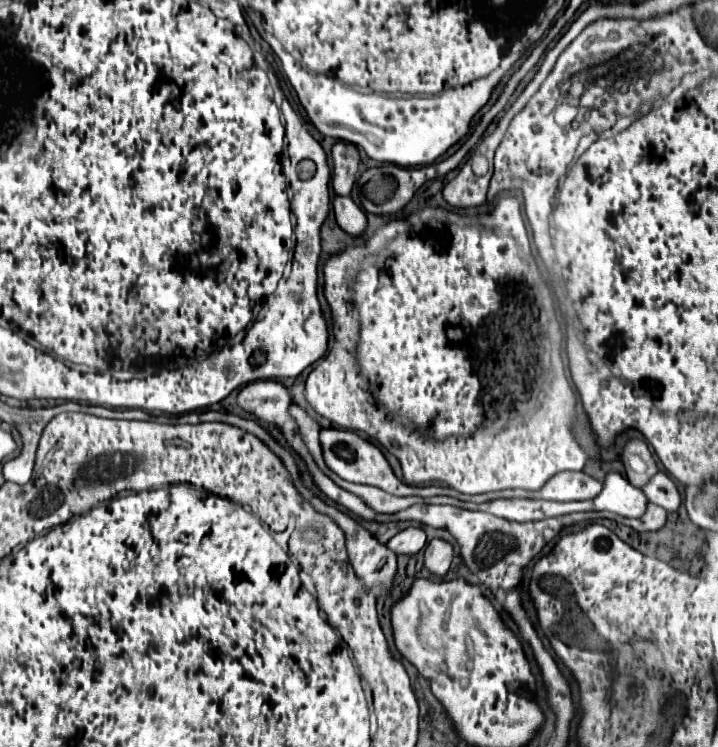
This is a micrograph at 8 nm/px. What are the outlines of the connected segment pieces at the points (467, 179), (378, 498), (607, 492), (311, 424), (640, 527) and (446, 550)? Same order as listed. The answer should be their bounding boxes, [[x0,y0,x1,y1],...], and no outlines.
[[442,165,492,209],[338,479,424,513],[592,473,648,517],[290,405,322,457],[632,503,668,531],[424,539,454,577]]

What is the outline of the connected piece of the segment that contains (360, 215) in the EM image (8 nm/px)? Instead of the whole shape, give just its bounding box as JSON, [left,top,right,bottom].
[334,195,368,237]

